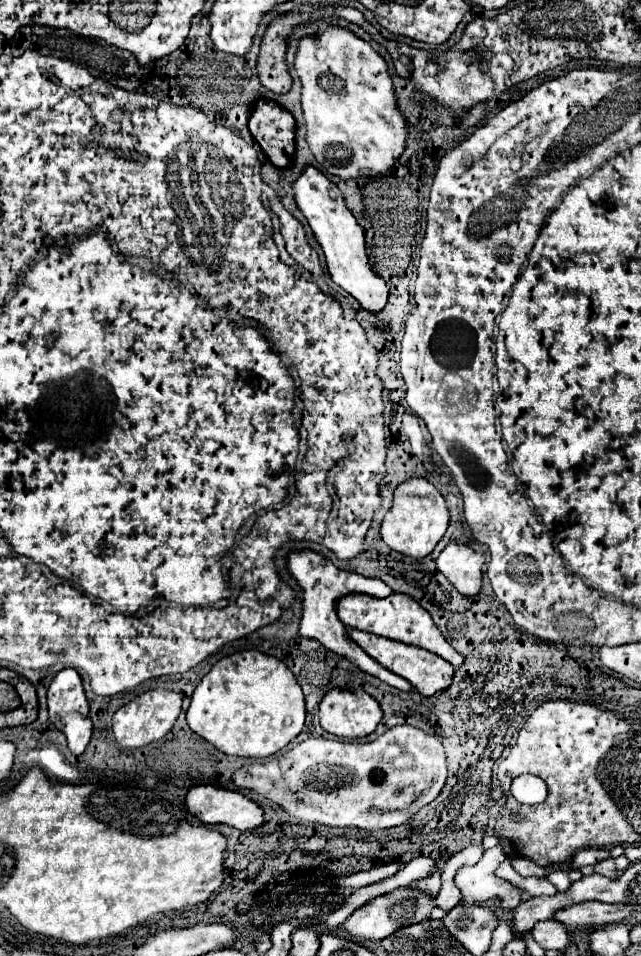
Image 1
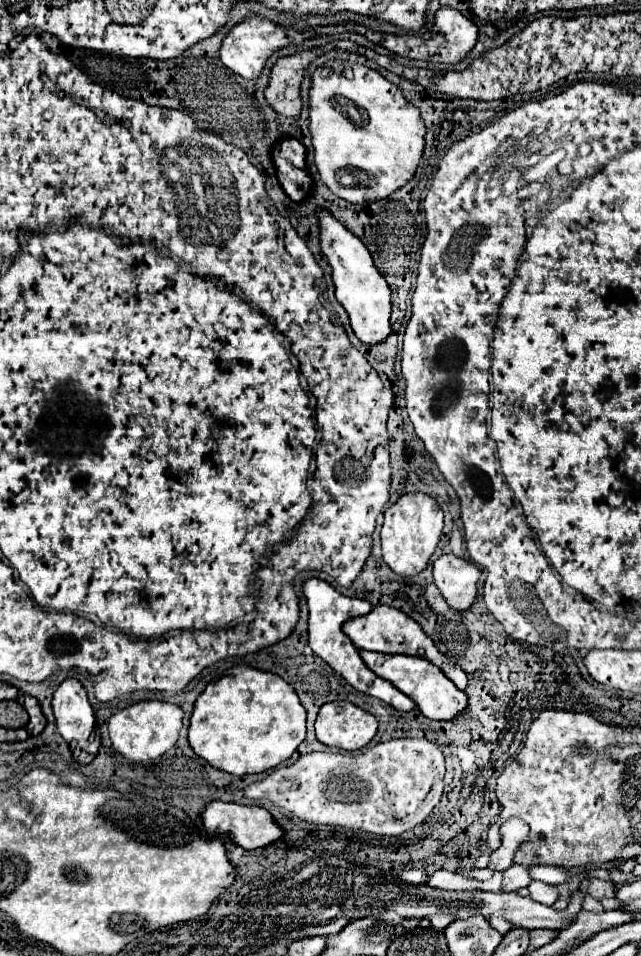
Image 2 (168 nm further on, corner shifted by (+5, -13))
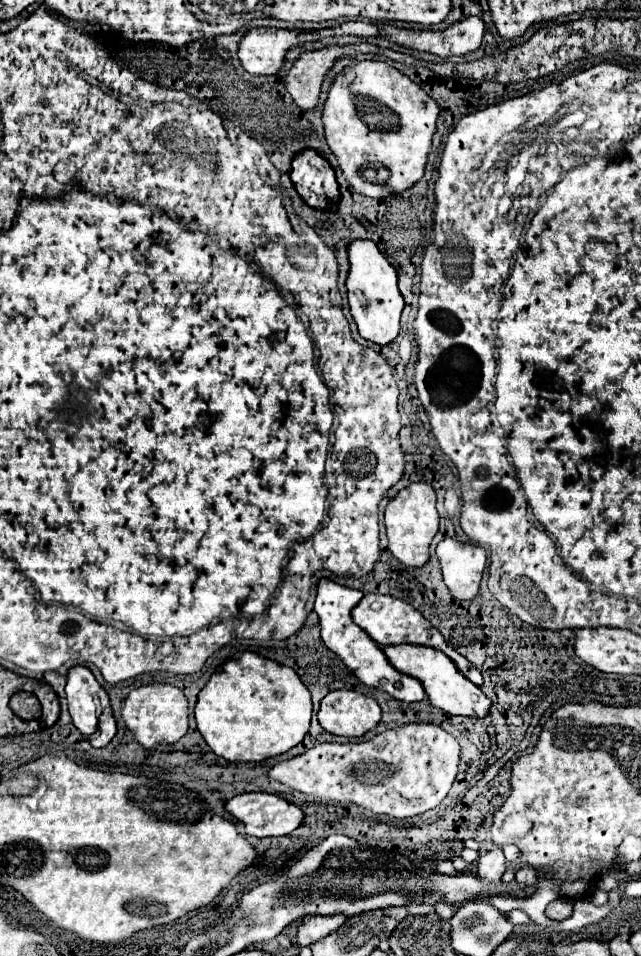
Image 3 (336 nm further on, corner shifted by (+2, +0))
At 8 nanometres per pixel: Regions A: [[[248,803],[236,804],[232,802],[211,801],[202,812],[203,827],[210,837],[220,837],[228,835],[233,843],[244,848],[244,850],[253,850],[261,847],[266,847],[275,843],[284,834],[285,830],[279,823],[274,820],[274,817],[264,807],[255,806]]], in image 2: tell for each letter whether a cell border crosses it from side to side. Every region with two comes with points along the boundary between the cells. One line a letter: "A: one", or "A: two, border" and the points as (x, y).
A: one

